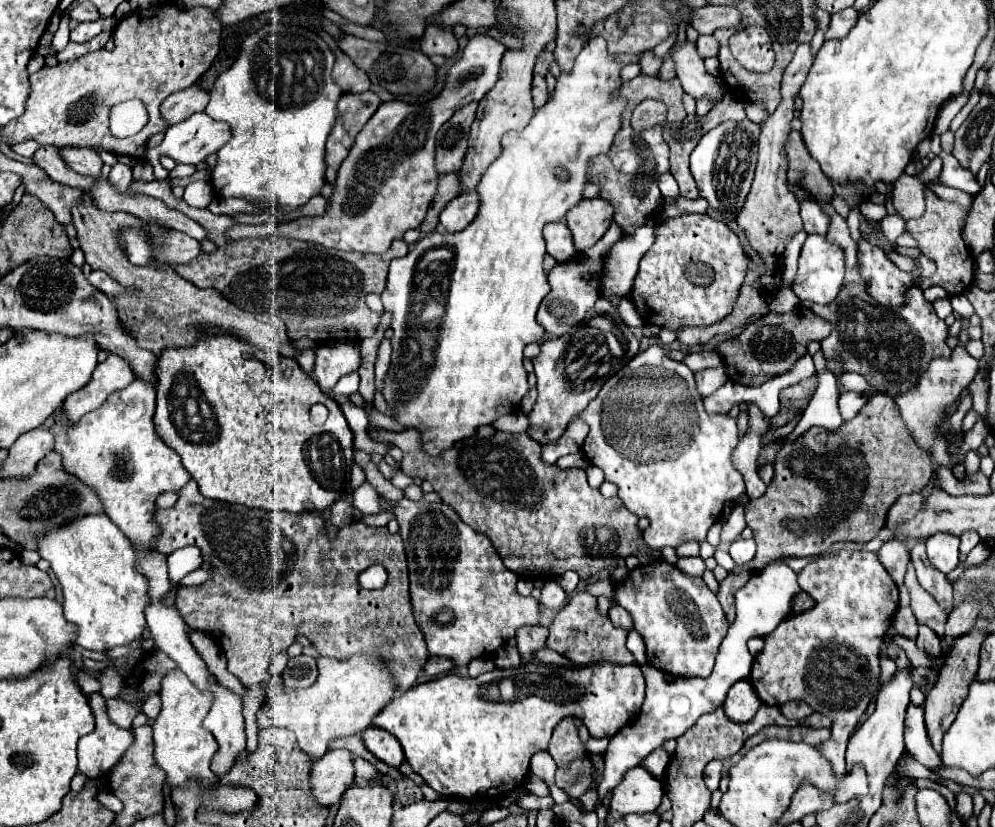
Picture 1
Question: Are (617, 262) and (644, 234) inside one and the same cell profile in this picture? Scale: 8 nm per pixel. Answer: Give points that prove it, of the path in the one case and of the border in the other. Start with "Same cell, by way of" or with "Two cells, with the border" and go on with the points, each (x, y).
Same cell, by way of (635, 249)

